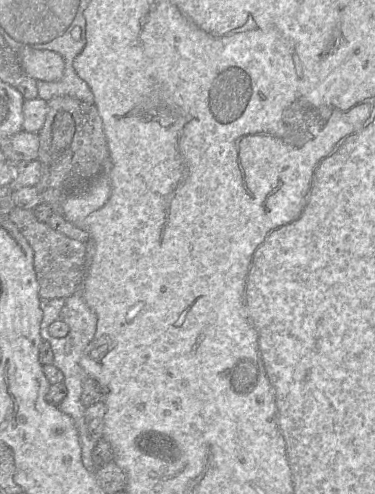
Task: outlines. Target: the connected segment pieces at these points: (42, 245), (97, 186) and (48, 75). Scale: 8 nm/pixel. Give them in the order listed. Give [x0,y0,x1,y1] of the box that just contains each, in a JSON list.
[[9,207,86,298],[62,159,112,226],[18,49,64,82]]

